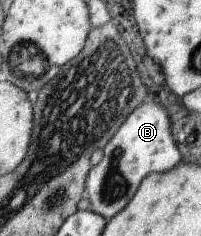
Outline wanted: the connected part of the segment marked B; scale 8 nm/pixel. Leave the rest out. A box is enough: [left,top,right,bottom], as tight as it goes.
[84,100,180,220]

